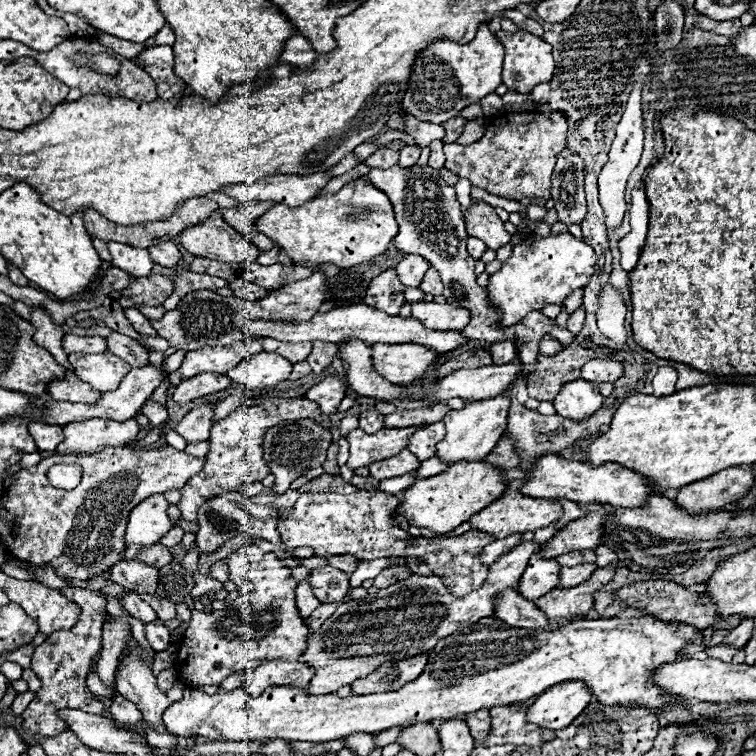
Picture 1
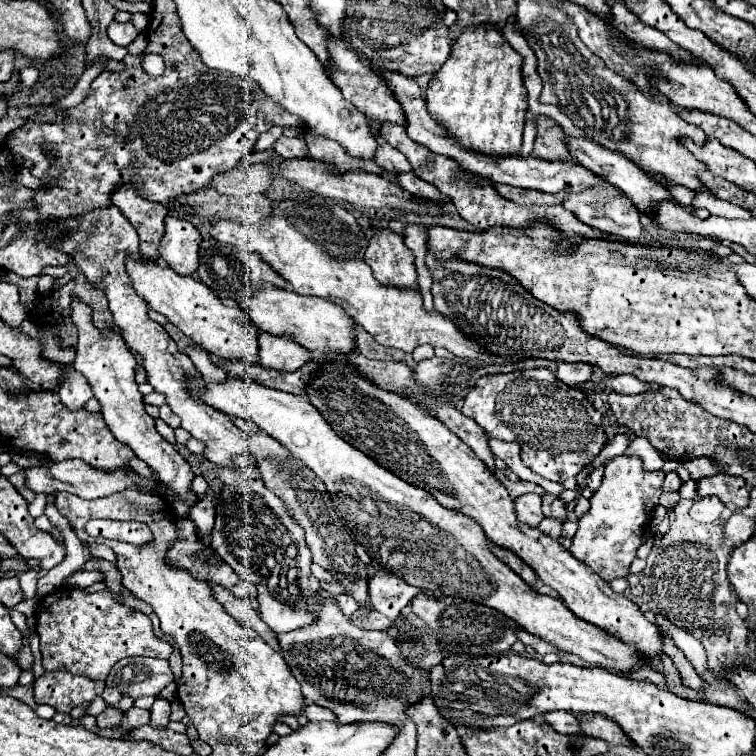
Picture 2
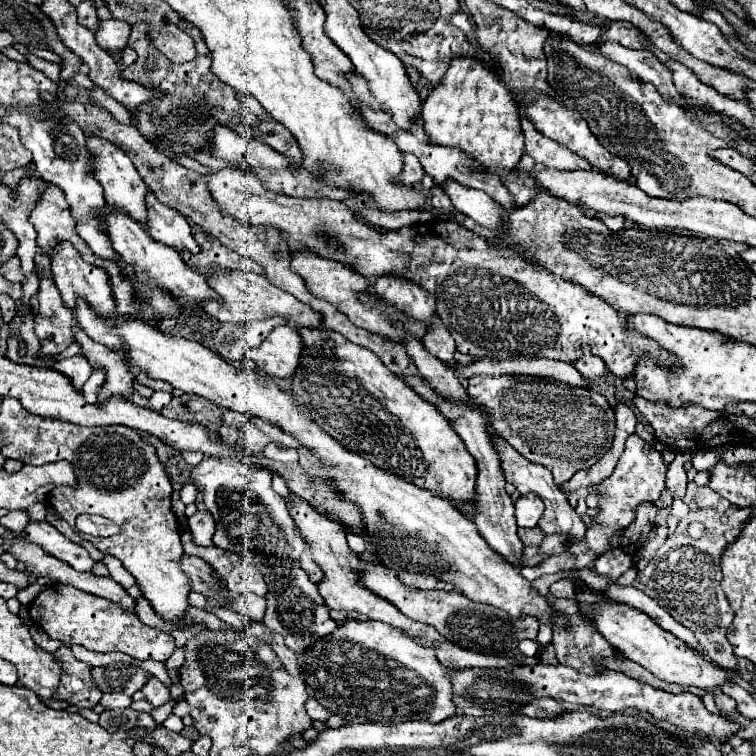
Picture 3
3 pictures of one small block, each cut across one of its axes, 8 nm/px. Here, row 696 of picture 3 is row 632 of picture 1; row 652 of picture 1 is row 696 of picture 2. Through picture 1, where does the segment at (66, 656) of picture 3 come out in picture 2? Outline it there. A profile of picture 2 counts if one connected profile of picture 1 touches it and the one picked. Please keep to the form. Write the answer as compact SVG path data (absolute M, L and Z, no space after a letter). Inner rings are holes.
M56 670L44 672L34 682L36 704L48 704L56 712L70 714L70 710L82 702L92 702L104 690L104 682L94 682L86 676L72 676L70 672Z

